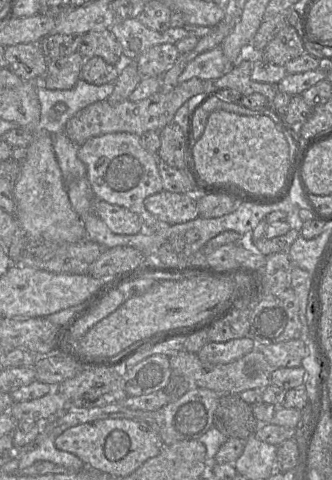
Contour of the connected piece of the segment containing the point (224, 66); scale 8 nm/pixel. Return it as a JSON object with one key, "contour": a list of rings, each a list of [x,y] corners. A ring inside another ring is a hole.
{"contour":[[[216,46],[190,61],[179,76],[179,83],[193,77],[212,83],[227,74],[234,64],[225,56],[221,46]]]}

